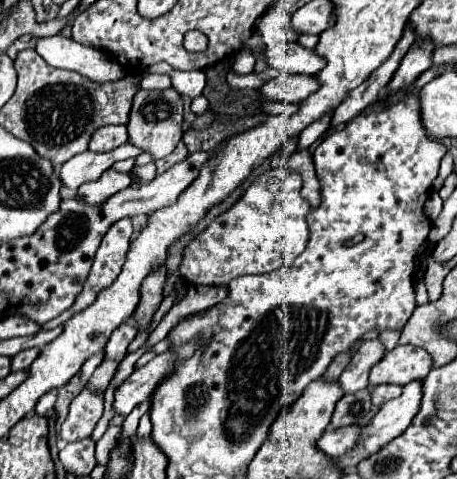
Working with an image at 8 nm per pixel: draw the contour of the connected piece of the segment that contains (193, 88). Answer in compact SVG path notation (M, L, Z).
M155 63L149 67L149 73L167 73L173 79L173 87L185 97L199 97L205 87L203 71L175 71L167 63Z

